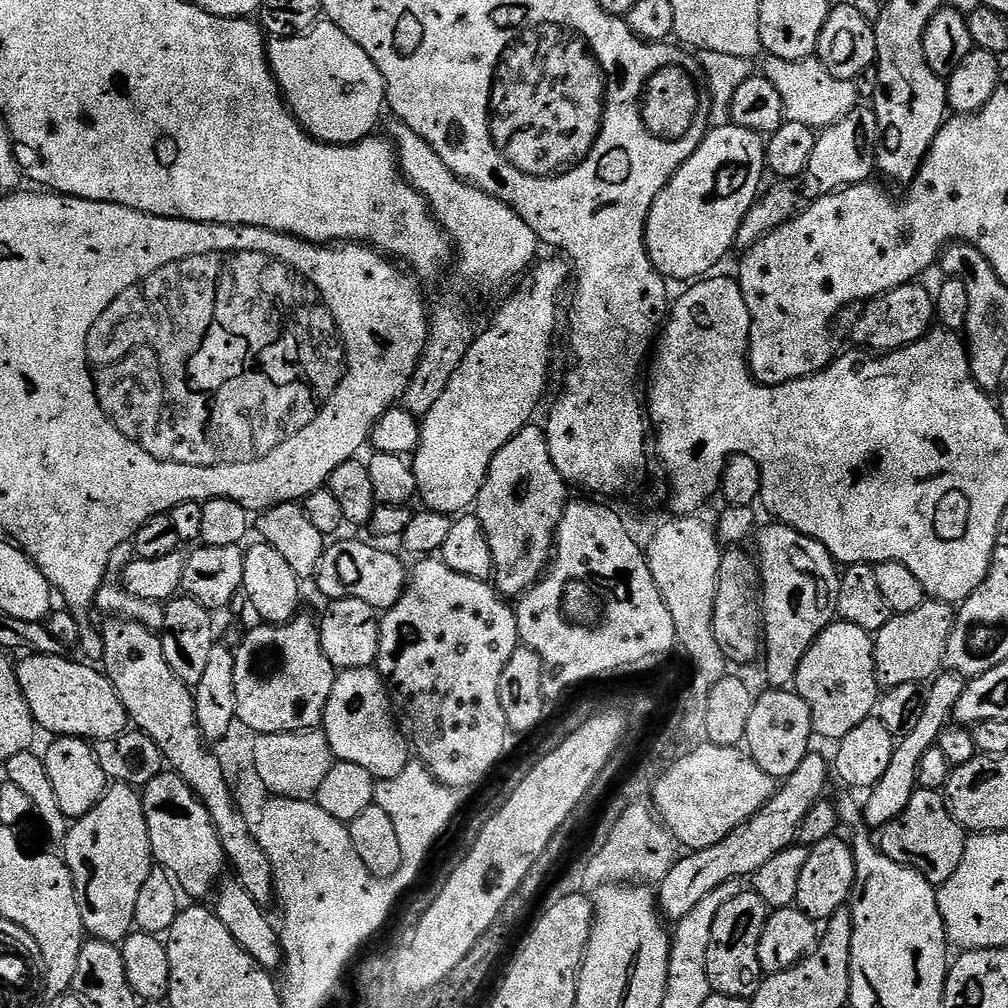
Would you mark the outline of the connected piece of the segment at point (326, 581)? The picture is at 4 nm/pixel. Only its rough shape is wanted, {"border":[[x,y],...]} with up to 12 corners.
{"border":[[360,540],[329,543],[314,583],[329,601],[387,610],[406,568]]}

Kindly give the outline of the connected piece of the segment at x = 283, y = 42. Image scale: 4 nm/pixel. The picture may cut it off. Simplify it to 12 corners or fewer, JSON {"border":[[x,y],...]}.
{"border":[[336,24],[267,41],[284,102],[321,144],[386,112],[384,76]]}

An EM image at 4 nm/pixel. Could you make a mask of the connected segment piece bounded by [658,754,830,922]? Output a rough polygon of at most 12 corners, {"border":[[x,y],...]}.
{"border":[[807,755],[775,796],[709,848],[677,859],[659,911],[682,921],[797,843],[829,761]]}

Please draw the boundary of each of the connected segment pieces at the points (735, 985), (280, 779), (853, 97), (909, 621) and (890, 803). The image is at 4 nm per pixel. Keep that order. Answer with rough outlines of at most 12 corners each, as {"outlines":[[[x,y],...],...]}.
{"outlines":[[[753,890],[718,910],[705,956],[715,995],[748,1000],[769,915]],[[323,730],[257,735],[269,793],[311,801],[333,763]],[[768,56],[762,74],[787,121],[813,130],[859,103],[853,81],[817,57]],[[931,598],[874,636],[880,689],[945,667],[953,609]],[[965,677],[927,685],[922,718],[899,737],[890,770],[867,793],[862,820],[879,830],[906,810],[923,755],[937,747]]]}

